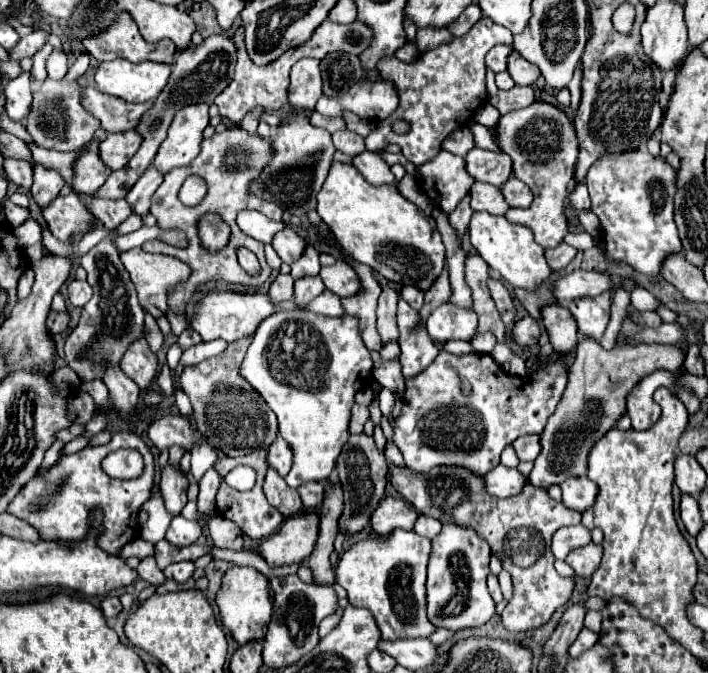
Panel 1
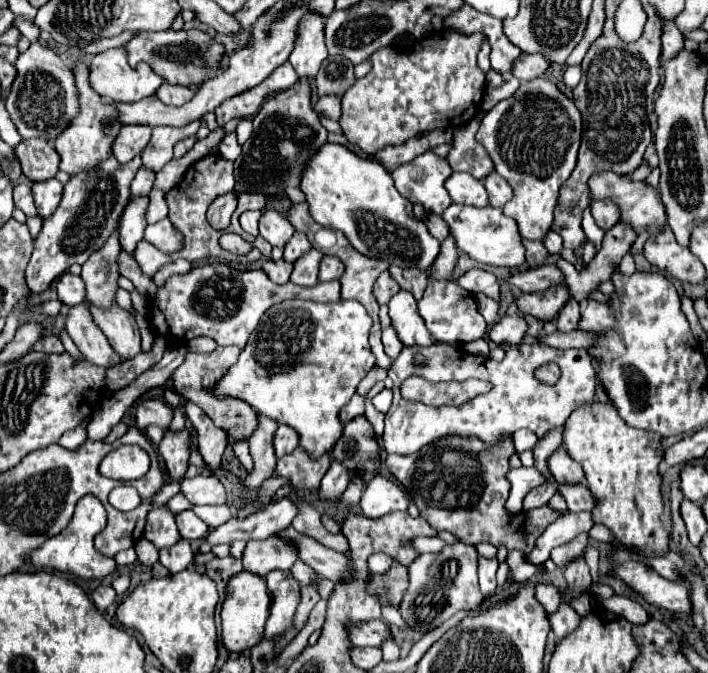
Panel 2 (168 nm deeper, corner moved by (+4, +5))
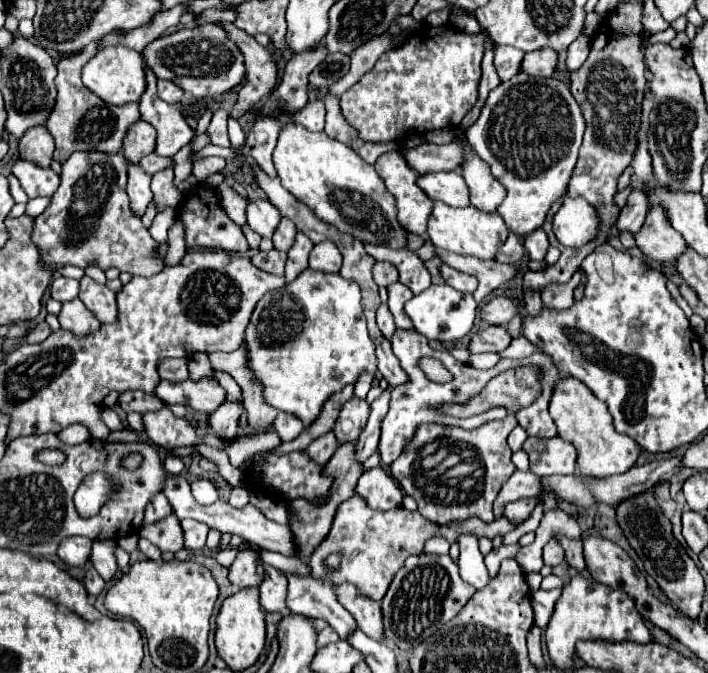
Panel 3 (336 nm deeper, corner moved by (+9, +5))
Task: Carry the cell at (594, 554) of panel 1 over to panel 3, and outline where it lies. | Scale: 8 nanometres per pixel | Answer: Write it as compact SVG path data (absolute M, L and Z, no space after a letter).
M551 539L551 541L543 547L543 561L545 561L545 565L555 567L555 565L559 565L563 559L565 559L563 549L557 545L557 541Z

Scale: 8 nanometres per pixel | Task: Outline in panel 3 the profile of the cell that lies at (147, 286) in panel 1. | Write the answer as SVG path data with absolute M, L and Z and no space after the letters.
M129 163L129 181L127 181L127 195L131 199L131 209L137 215L143 215L147 205L153 199L153 193L149 189L151 177L141 169L141 165Z

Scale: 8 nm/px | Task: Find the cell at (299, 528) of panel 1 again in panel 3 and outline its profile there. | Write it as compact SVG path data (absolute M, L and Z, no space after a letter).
M243 549L237 553L233 565L229 567L229 581L233 583L235 589L247 589L247 587L261 585L263 569L261 569L261 561L255 549Z

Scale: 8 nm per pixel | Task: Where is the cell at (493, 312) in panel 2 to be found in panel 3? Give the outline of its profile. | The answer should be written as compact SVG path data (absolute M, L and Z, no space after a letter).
M435 247L435 257L439 257L443 263L447 263L453 269L459 269L477 277L479 287L473 293L477 303L483 303L491 291L495 291L501 283L507 283L517 275L517 269L513 265L503 265L493 259L463 257L463 255L439 249L439 247Z

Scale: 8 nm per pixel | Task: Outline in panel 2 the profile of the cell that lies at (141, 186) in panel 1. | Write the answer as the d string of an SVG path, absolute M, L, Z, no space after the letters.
M192 121L186 127L154 127L152 139L142 151L142 161L146 169L152 169L154 173L158 173L174 157L172 147L184 137L196 133L198 127L200 127L200 121Z

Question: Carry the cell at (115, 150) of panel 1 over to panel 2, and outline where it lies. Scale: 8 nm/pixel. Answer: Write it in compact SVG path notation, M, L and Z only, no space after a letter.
M124 125L112 143L112 155L120 163L128 163L132 157L140 155L150 141L152 127L148 125Z

